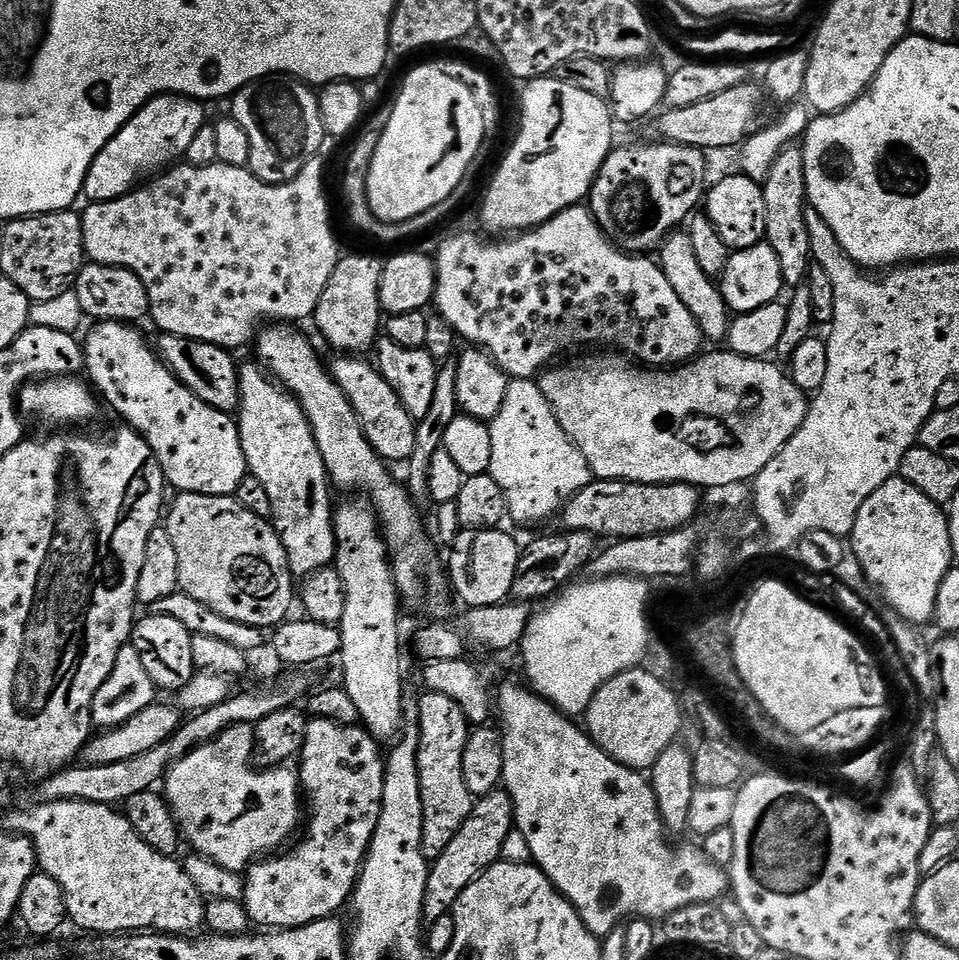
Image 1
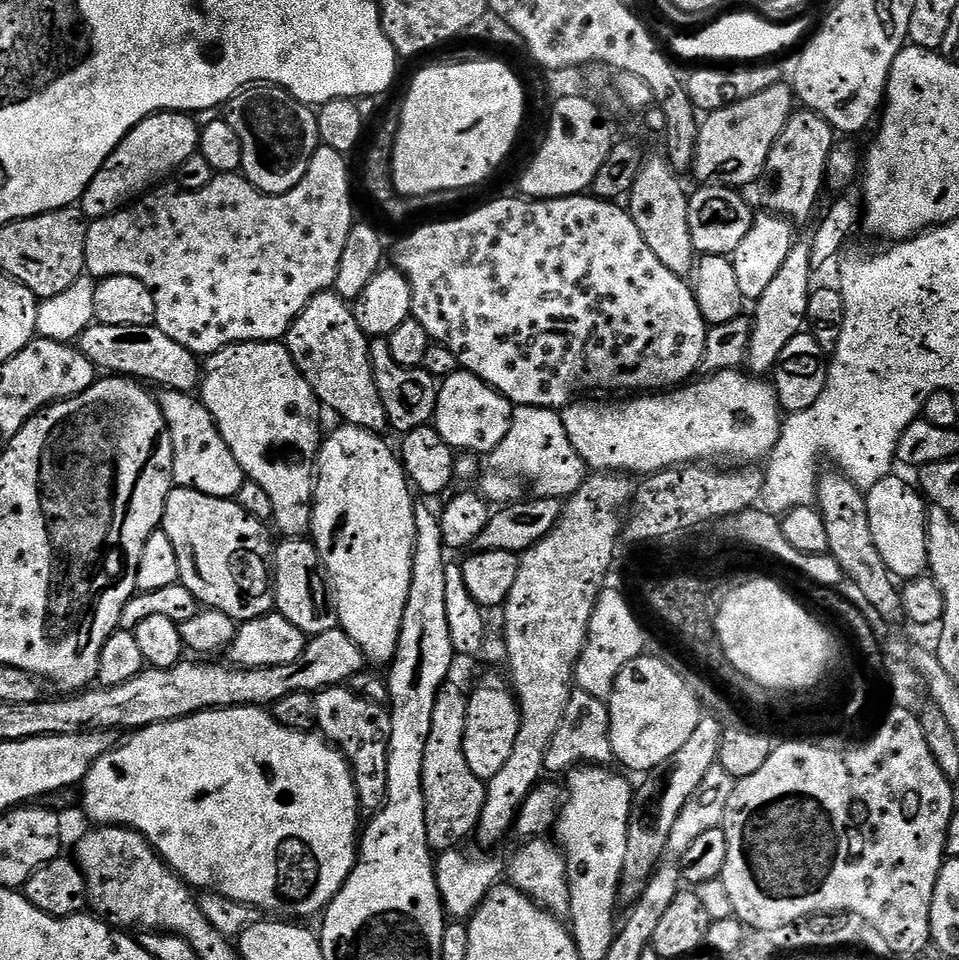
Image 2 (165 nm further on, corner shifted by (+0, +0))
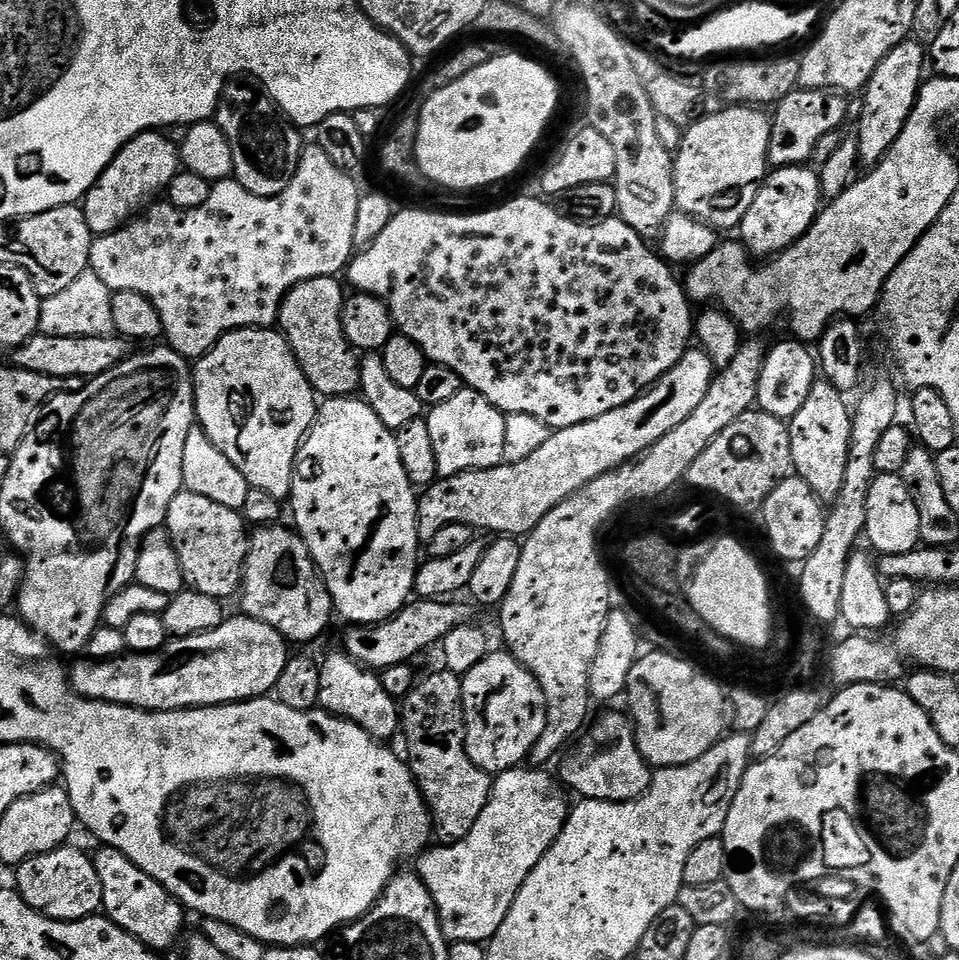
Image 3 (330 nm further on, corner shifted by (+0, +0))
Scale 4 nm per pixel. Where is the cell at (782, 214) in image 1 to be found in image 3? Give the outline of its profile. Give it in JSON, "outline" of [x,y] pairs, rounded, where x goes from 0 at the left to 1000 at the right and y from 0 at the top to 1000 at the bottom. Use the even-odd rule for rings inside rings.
{"outline":[[[831,91],[829,96],[820,98],[820,102],[807,109],[803,121],[802,172],[805,175],[819,175],[822,171],[842,172],[847,167],[849,152],[853,152],[853,144],[862,138],[873,136],[877,132],[875,129],[883,123],[884,104],[883,99],[861,92]]]}

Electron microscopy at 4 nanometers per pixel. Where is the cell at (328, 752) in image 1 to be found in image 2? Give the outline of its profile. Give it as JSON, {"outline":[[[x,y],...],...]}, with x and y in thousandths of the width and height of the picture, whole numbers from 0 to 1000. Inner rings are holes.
{"outline":[[[362,715],[353,717],[339,717],[328,722],[330,726],[330,758],[333,766],[350,776],[364,798],[367,799],[367,809],[371,811],[371,830],[375,832],[375,841],[381,847],[391,848],[400,840],[403,831],[403,794],[407,785],[407,760],[409,759],[409,743],[401,734],[392,733],[389,729],[382,729]]]}

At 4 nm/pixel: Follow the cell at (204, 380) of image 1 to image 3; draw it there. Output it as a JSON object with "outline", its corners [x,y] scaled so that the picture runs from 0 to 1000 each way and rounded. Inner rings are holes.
{"outline":[[[39,348],[11,368],[11,378],[23,385],[48,390],[56,394],[95,394],[123,381],[139,370],[139,355],[124,348],[115,350],[47,350]]]}

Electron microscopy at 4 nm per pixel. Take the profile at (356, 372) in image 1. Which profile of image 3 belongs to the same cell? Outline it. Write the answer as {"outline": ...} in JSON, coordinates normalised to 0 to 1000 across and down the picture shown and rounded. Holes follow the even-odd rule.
{"outline":[[[348,288],[323,290],[303,300],[292,320],[291,345],[334,415],[367,413],[375,402],[375,371],[361,352],[361,344],[357,344],[361,303],[355,294]]]}

